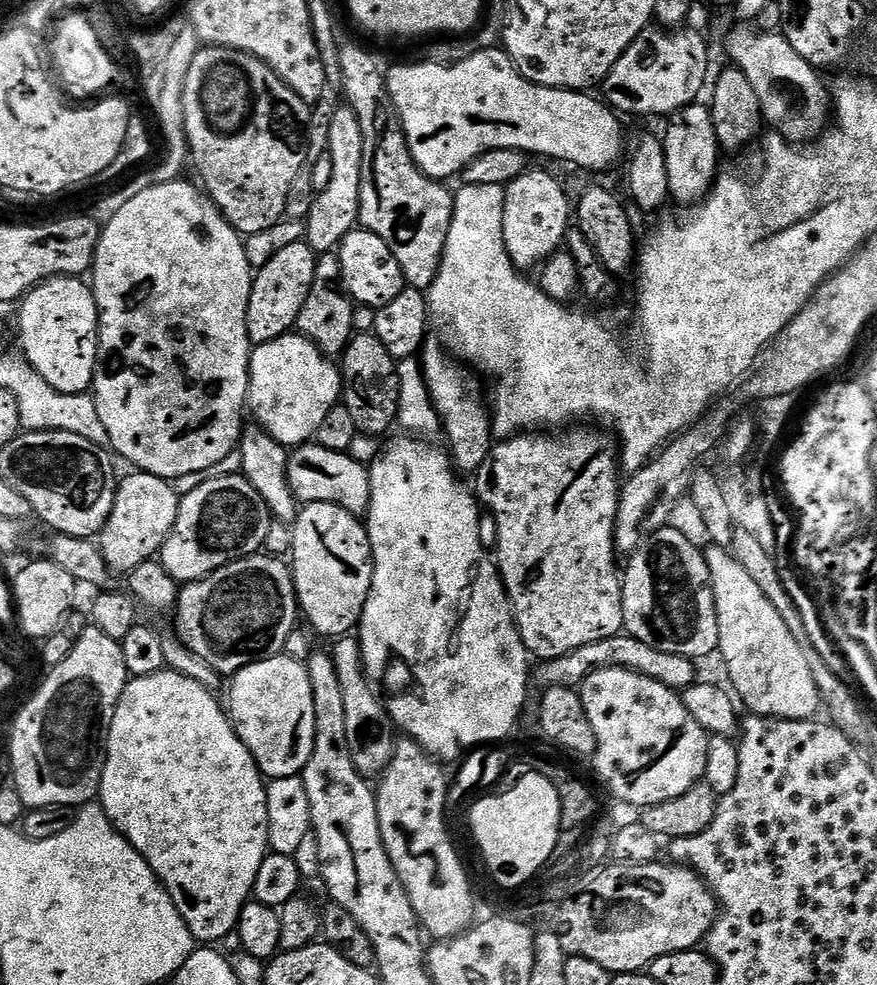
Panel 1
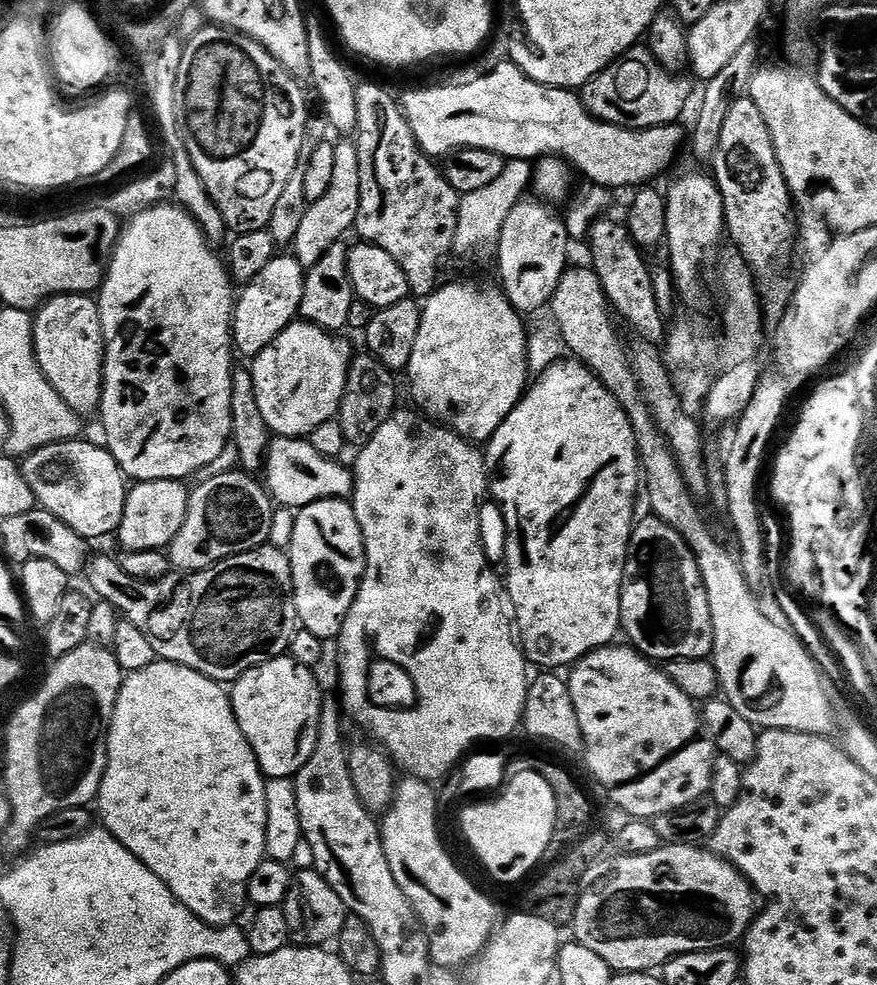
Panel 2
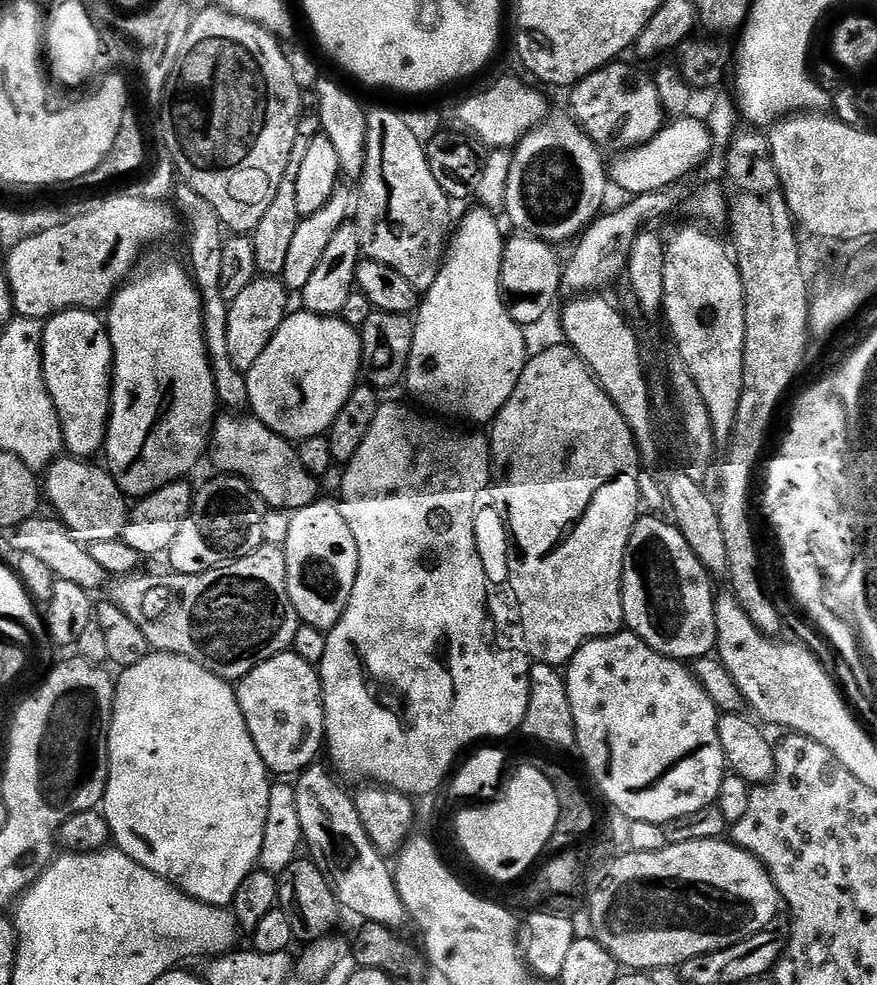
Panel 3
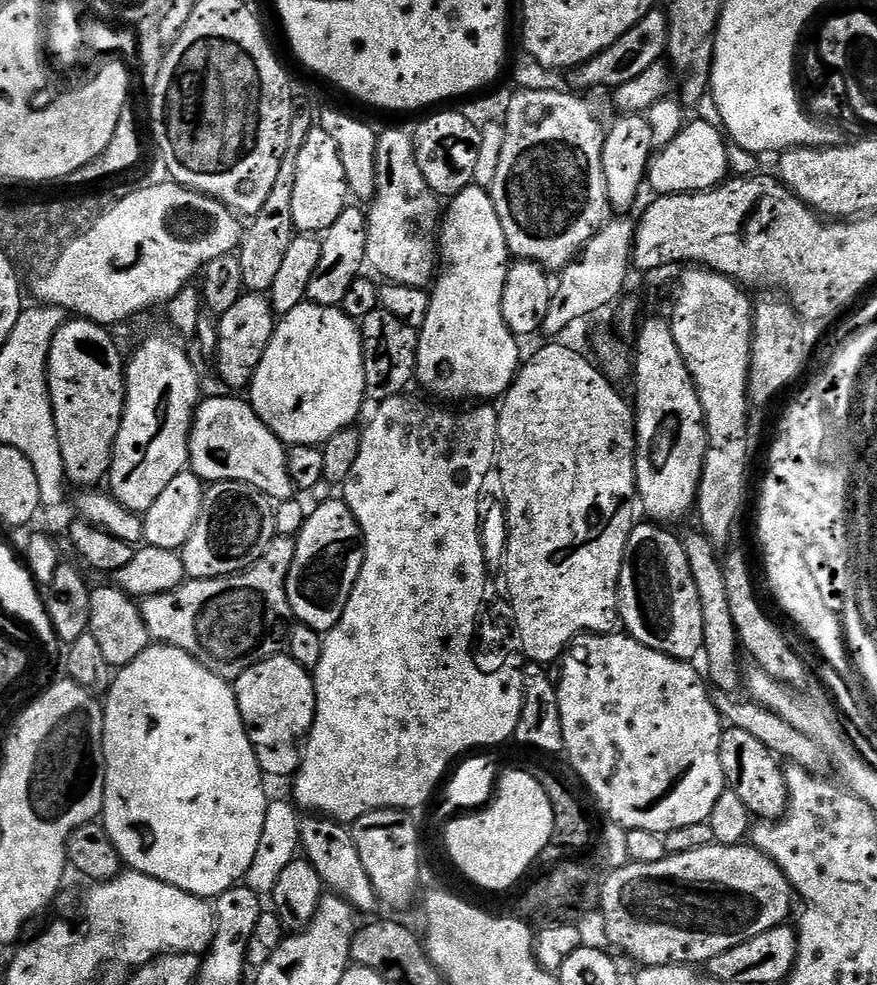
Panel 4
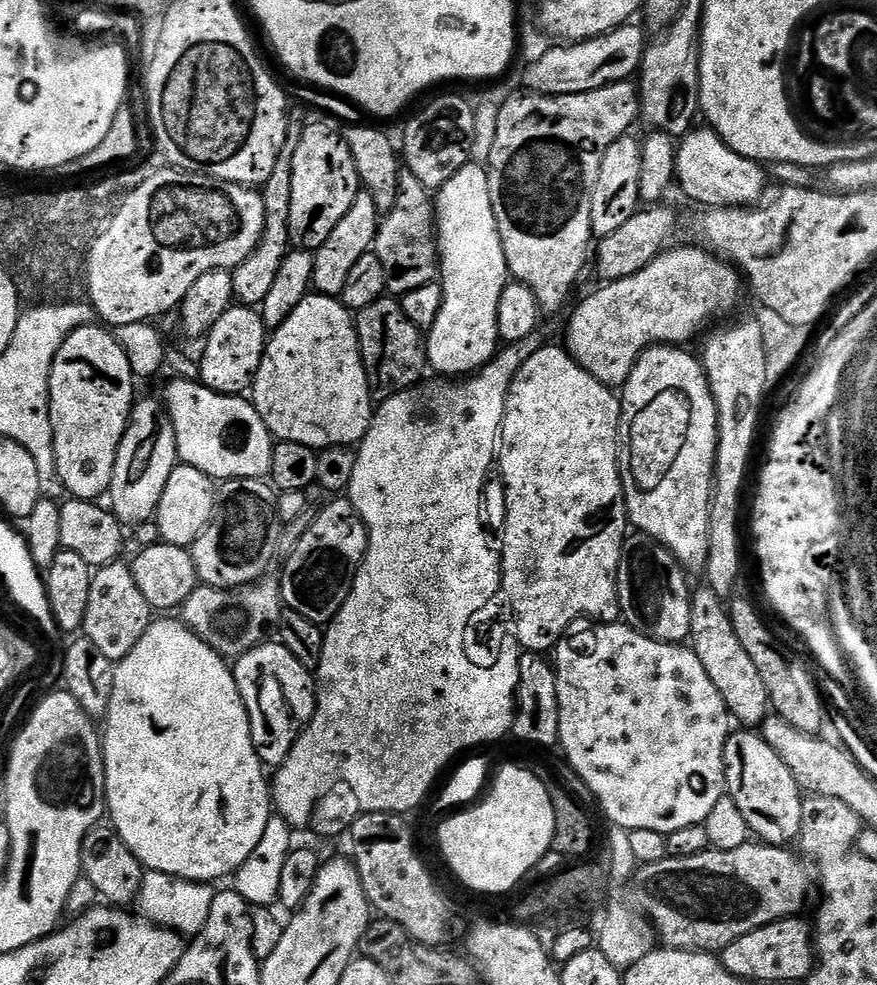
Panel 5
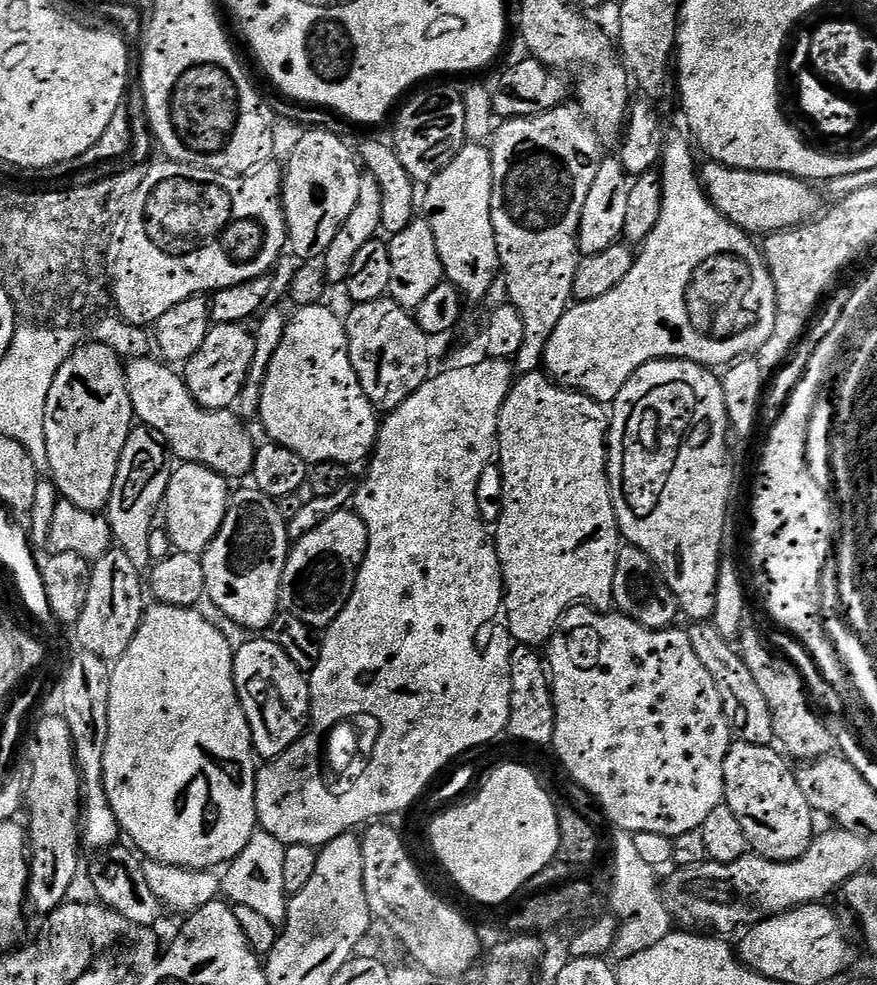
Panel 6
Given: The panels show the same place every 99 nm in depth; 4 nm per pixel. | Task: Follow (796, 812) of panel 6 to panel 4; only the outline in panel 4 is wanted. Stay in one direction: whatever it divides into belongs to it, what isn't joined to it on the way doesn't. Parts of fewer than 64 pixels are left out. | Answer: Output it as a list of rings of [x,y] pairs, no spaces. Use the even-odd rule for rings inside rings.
[[[731,726],[727,727],[720,739],[720,757],[725,781],[730,784],[734,782],[733,791],[738,794],[742,802],[745,802],[755,817],[762,820],[780,819],[787,812],[788,787],[785,782],[783,765],[776,754],[762,745],[754,734]]]

